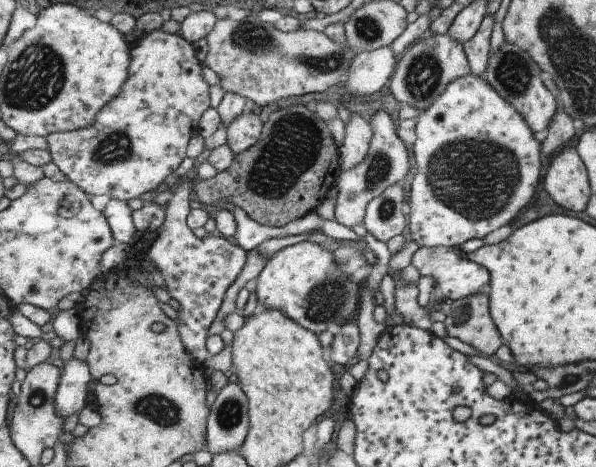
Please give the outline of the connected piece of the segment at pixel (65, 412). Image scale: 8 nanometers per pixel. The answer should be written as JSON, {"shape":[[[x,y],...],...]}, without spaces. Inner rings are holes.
{"shape":[[[71,356],[63,370],[63,379],[56,395],[56,411],[58,415],[69,417],[85,407],[89,385],[94,377],[87,359]]]}

